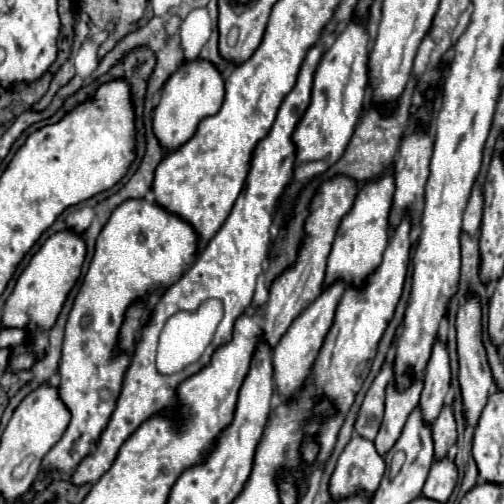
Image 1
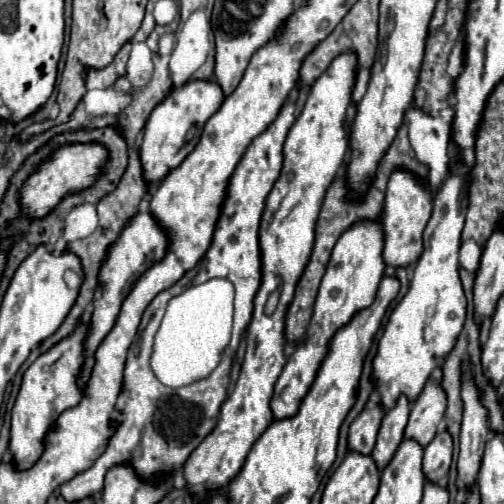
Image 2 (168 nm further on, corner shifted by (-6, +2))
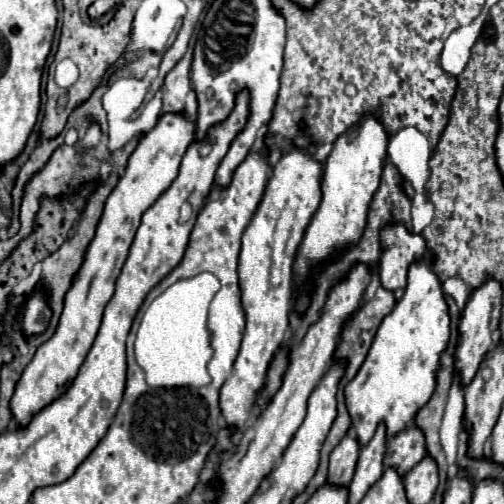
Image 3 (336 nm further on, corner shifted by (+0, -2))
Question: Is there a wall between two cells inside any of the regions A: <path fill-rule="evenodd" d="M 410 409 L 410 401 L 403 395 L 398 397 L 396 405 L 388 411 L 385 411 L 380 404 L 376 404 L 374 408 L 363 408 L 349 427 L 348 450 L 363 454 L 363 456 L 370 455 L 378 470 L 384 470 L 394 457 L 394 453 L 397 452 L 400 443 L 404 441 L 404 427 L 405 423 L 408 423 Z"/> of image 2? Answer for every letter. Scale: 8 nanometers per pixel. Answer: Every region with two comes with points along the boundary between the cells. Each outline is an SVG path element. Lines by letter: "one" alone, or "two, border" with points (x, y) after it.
A: two, border (385, 411), (377, 433), (370, 454)

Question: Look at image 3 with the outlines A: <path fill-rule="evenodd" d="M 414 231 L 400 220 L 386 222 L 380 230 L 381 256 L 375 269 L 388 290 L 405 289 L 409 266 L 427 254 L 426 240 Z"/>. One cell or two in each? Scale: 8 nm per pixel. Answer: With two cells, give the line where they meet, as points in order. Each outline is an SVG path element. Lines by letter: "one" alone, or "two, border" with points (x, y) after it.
A: one

